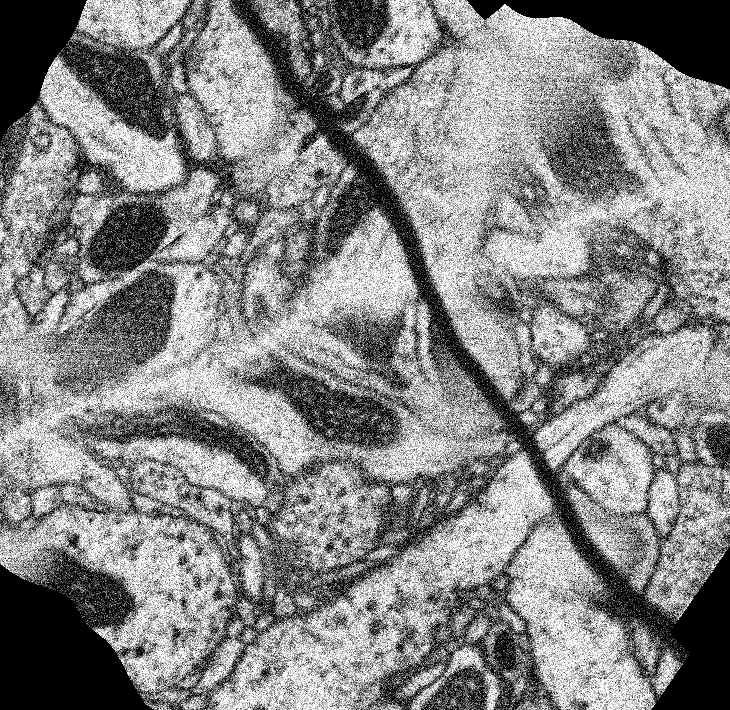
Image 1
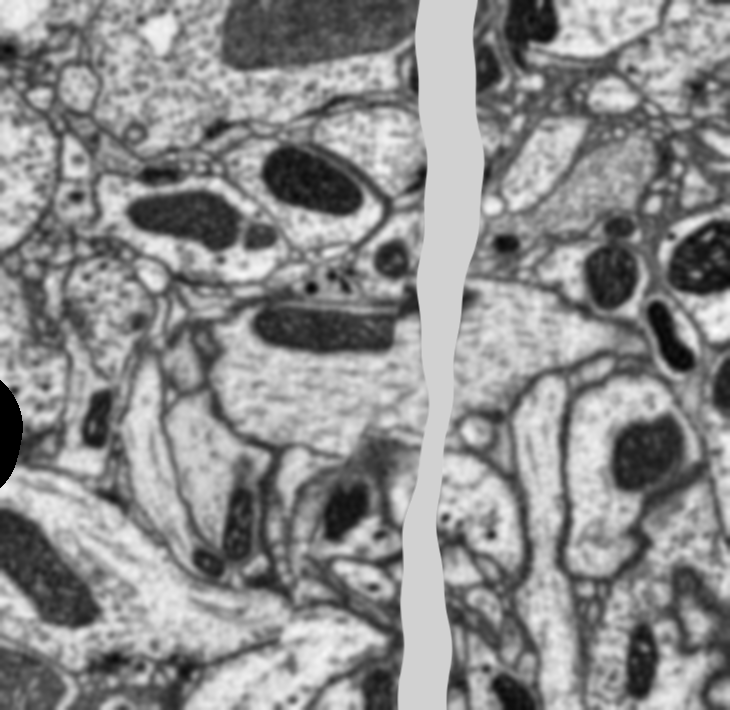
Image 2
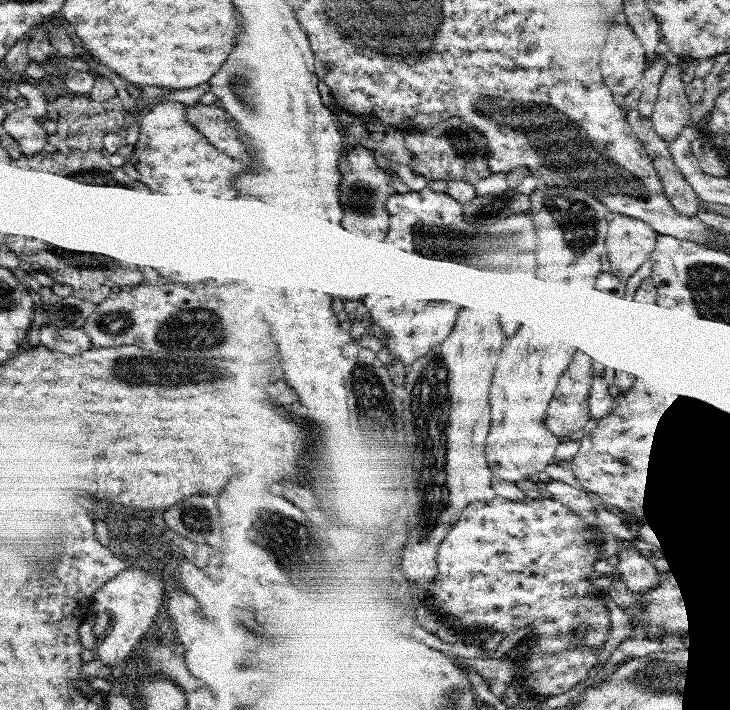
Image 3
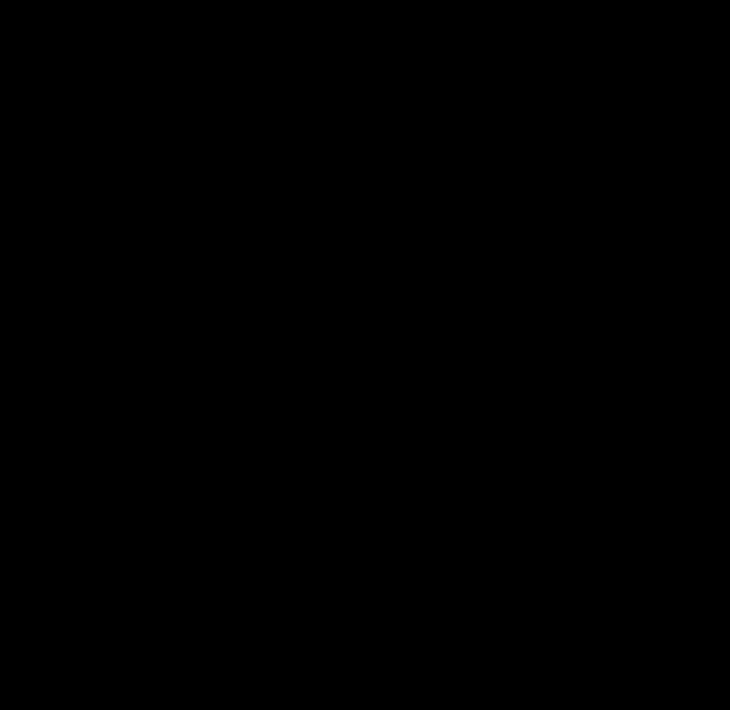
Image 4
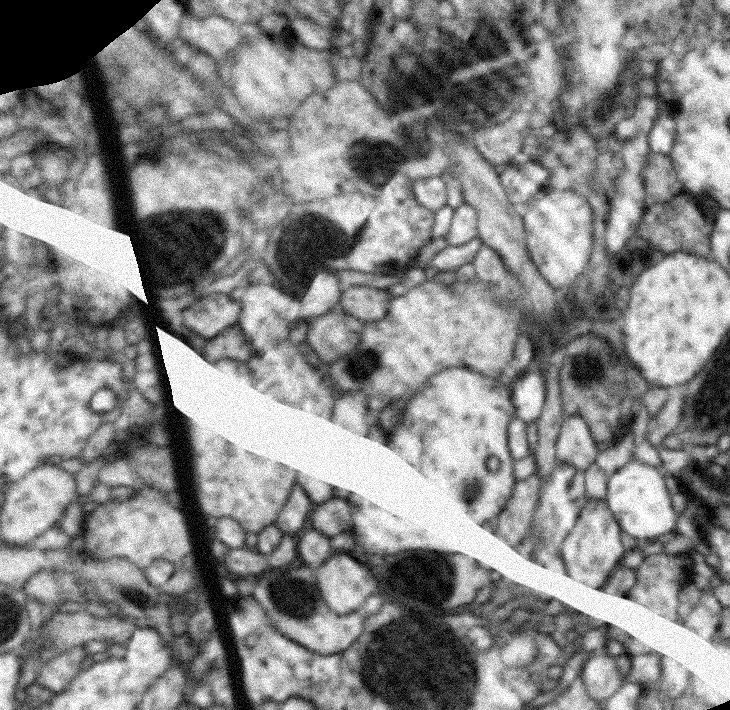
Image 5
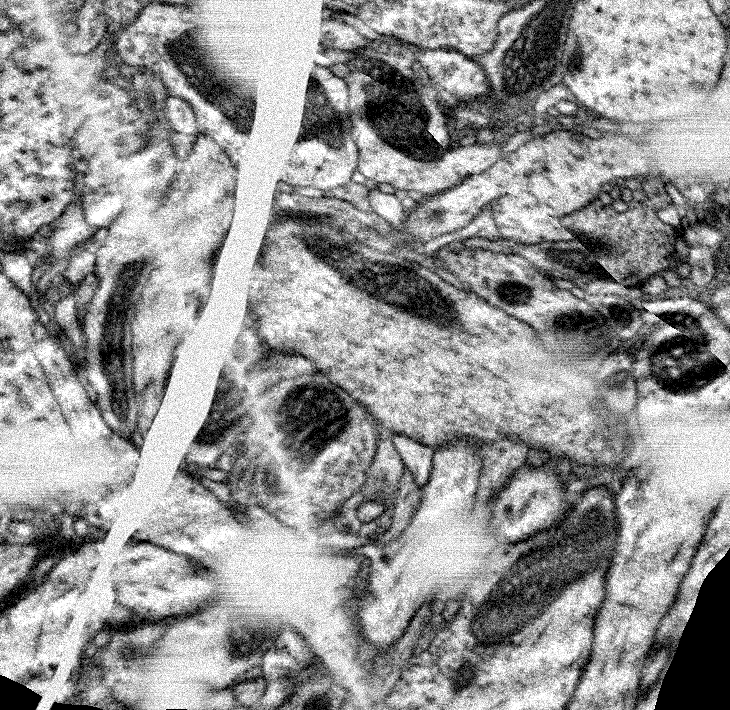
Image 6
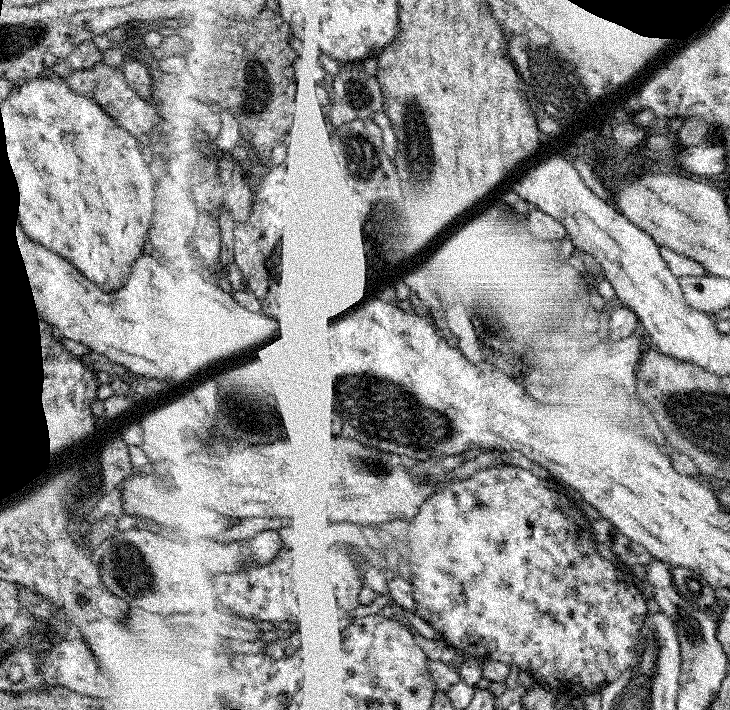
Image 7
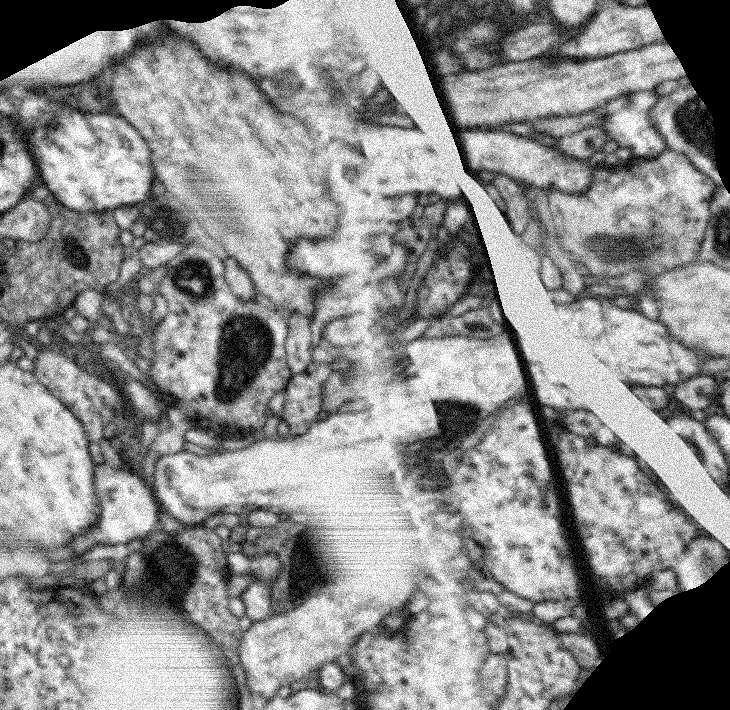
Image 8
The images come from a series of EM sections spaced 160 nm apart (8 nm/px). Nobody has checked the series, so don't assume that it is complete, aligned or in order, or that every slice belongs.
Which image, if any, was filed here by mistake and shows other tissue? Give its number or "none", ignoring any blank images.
5

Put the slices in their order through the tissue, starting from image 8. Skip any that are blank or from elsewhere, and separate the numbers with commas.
8, 7, 3, 1, 6, 2

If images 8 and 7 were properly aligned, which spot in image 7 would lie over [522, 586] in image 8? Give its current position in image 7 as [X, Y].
[425, 619]

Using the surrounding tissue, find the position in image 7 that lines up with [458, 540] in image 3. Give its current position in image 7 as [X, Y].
[468, 503]

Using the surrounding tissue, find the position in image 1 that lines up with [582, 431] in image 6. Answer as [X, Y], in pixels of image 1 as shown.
[452, 106]

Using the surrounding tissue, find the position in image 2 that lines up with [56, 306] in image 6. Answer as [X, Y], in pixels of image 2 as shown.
[104, 485]

